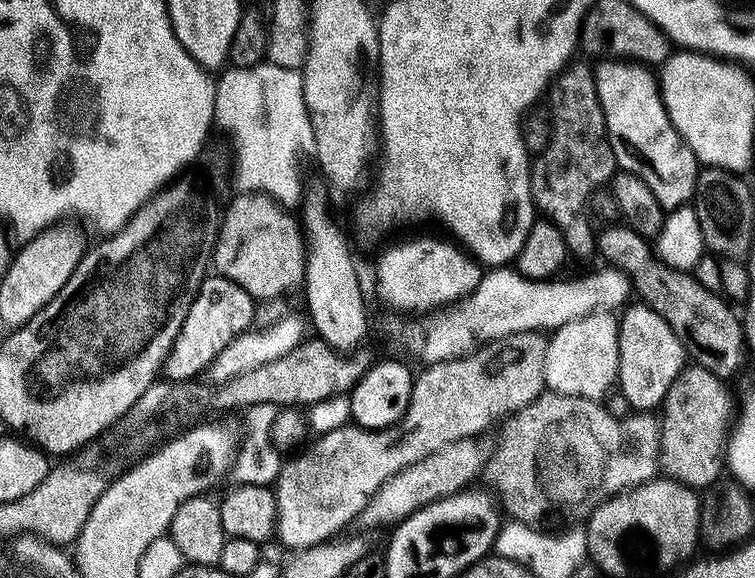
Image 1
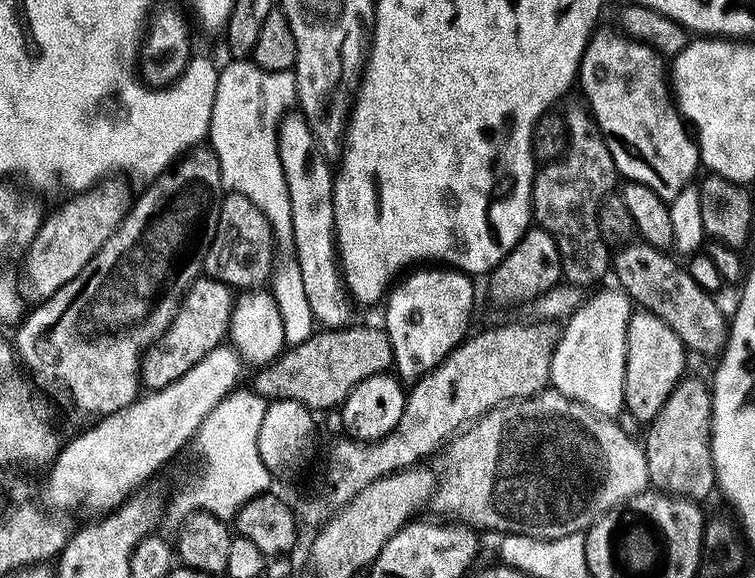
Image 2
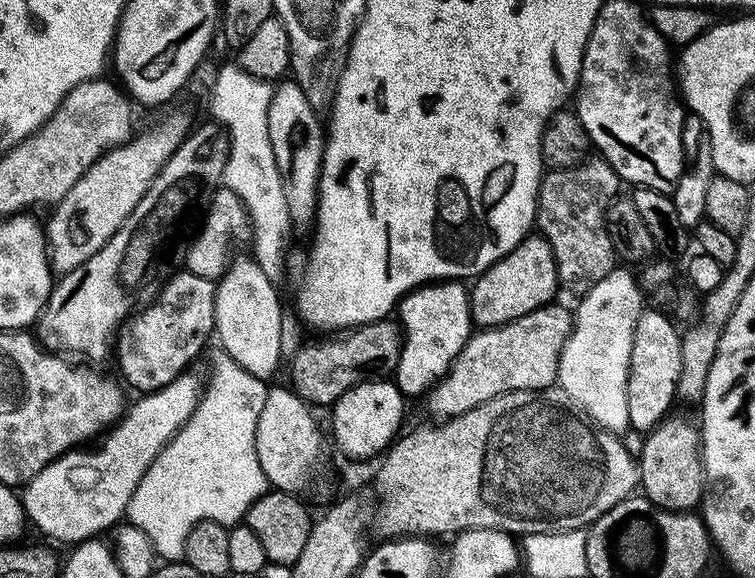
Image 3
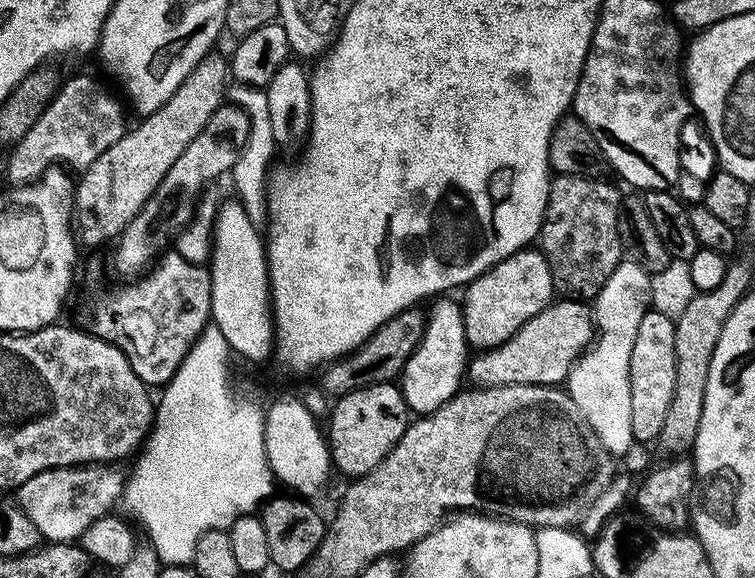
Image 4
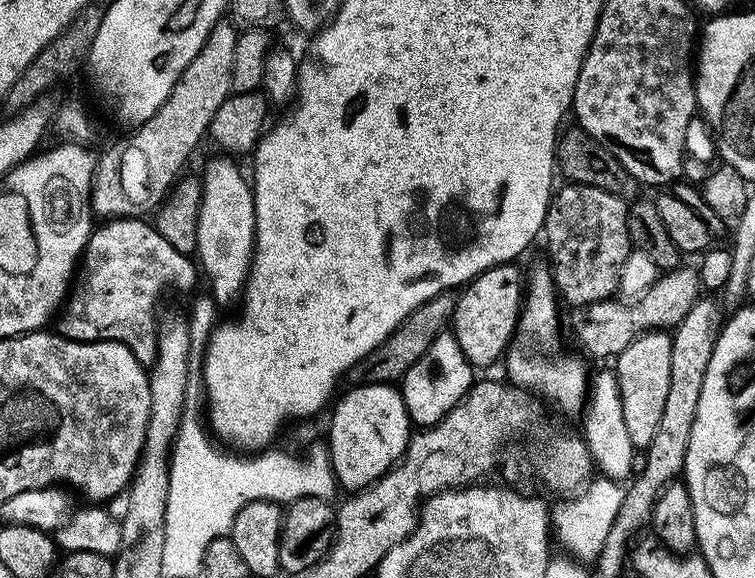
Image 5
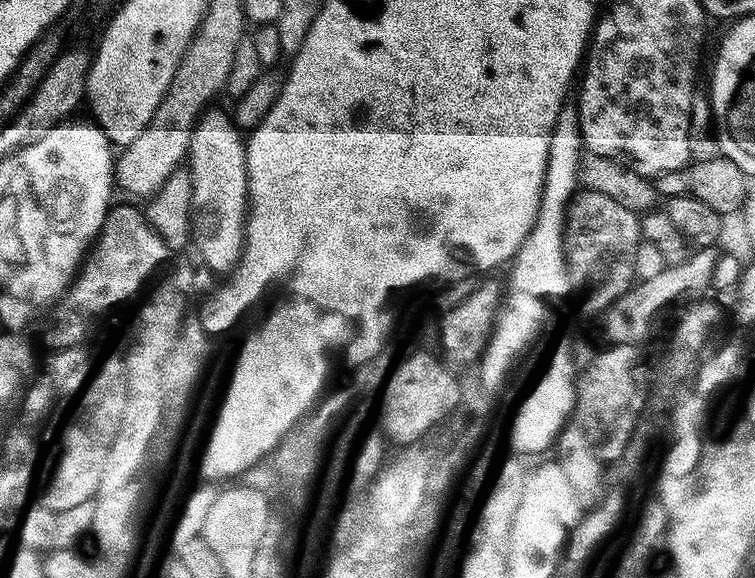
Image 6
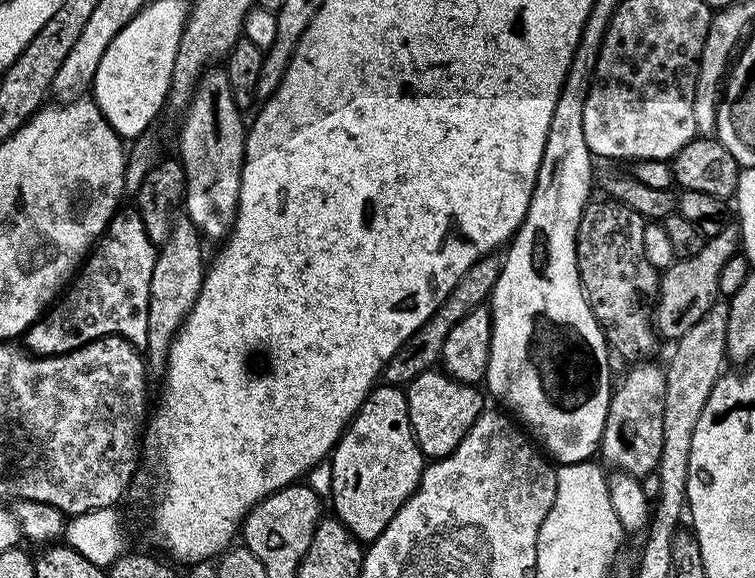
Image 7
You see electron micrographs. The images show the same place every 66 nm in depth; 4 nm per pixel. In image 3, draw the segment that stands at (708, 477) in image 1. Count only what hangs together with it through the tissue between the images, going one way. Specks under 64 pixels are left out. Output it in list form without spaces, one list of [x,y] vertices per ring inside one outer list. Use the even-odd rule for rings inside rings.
[[[669,414],[643,440],[644,445],[638,451],[639,491],[653,506],[665,512],[693,511],[703,501],[706,491],[699,427],[684,416]]]

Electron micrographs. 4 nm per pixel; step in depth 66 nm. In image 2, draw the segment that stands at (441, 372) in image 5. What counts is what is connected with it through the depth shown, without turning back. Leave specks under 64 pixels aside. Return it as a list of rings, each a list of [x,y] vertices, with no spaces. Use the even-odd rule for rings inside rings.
[[[424,266],[409,271],[391,285],[382,304],[382,327],[392,343],[394,372],[401,381],[419,381],[464,343],[470,332],[468,323],[472,320],[472,307],[476,304],[472,280],[469,273],[457,272],[454,268]]]

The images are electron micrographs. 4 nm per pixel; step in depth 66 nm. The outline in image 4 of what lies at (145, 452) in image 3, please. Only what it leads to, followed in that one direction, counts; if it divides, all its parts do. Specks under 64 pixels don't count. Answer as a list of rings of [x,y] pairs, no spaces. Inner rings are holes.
[[[109,465],[50,468],[17,488],[16,502],[45,541],[67,543],[79,539],[93,522],[109,515],[117,507],[125,481],[125,475],[117,467]]]

